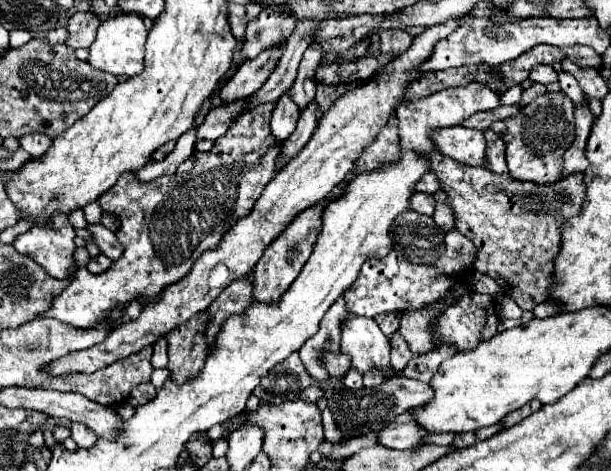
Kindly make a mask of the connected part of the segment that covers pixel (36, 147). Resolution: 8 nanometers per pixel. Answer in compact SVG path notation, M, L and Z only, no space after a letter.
M28 134L20 138L20 148L26 150L32 158L40 158L50 146L52 146L52 140L46 134Z

